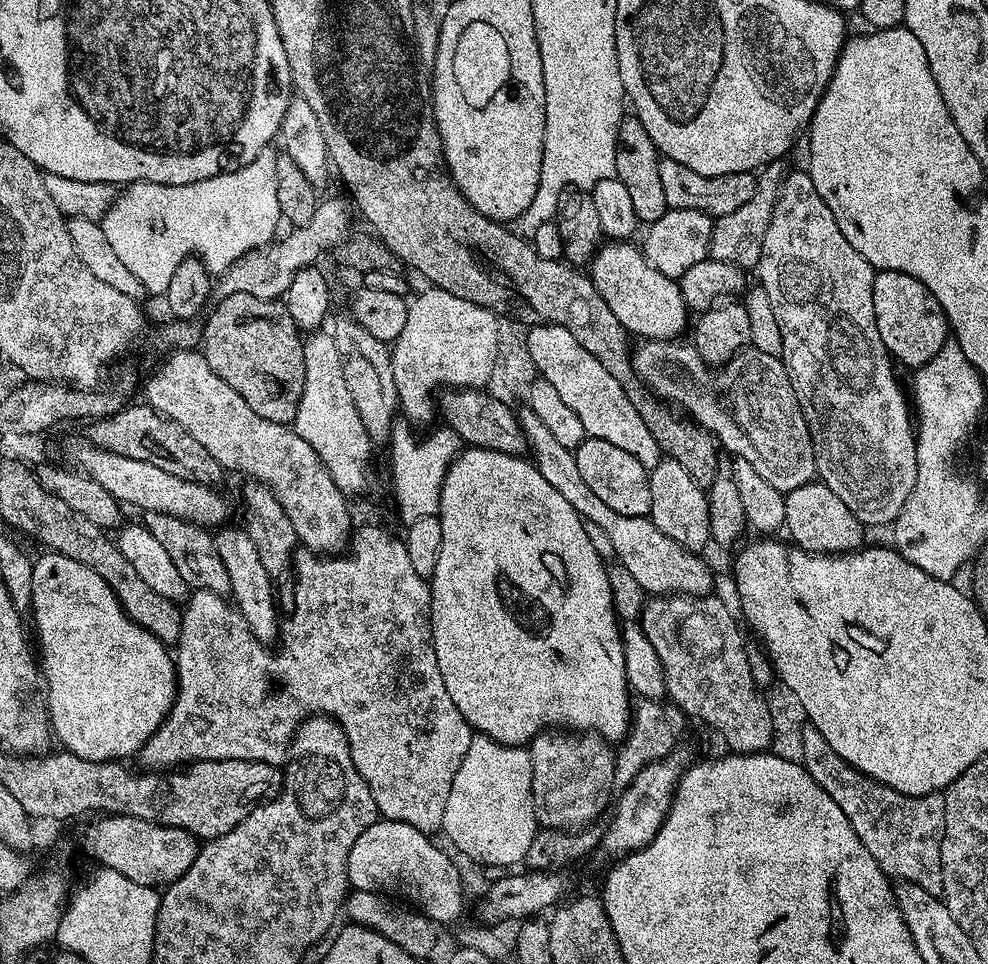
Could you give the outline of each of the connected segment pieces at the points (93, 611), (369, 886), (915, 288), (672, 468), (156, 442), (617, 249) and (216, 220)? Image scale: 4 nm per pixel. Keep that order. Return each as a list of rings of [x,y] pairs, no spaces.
[[[51,550],[43,553],[45,556],[36,556],[32,566],[32,607],[30,615],[36,623],[36,640],[40,643],[40,660],[38,656],[38,668],[42,673],[42,684],[46,689],[46,707],[48,710],[48,722],[57,744],[63,751],[72,752],[78,758],[86,758],[90,762],[102,762],[114,760],[127,761],[127,756],[132,756],[143,749],[144,744],[162,726],[167,718],[172,704],[176,701],[176,662],[173,653],[161,643],[156,636],[150,634],[135,624],[124,612],[124,608],[118,602],[116,595],[90,566],[82,566],[82,562],[74,562],[74,558],[66,558],[61,552]]]
[[[377,818],[366,830],[362,830],[362,834],[358,834],[358,842],[354,842],[350,850],[347,883],[349,880],[351,887],[358,892],[379,892],[393,898],[408,896],[407,903],[435,920],[437,925],[454,923],[463,914],[466,899],[463,882],[460,881],[460,869],[457,861],[452,861],[432,840],[435,839],[429,833],[414,830],[414,826],[406,826],[406,822]]]
[[[876,272],[874,278],[874,318],[878,322],[878,334],[882,334],[882,342],[886,346],[889,356],[897,365],[905,364],[909,370],[915,370],[922,367],[938,350],[942,350],[944,344],[949,343],[950,329],[948,322],[944,318],[942,306],[938,306],[938,298],[918,282],[910,274],[901,272]]]
[[[664,456],[650,469],[648,474],[650,482],[650,518],[666,538],[674,538],[678,546],[688,552],[703,553],[704,547],[712,540],[710,530],[710,510],[708,509],[708,494],[705,489],[690,478],[690,470],[686,470],[674,458]]]
[[[139,403],[129,408],[121,407],[103,419],[93,419],[88,424],[90,426],[86,434],[91,445],[126,458],[138,458],[138,462],[151,462],[161,470],[166,470],[166,474],[174,474],[174,478],[182,478],[186,482],[219,485],[219,480],[226,476],[226,469],[218,463],[214,454],[203,448],[191,434],[186,434],[178,422],[167,420],[162,413],[155,412],[145,403]]]
[[[632,242],[601,243],[590,265],[590,275],[594,286],[598,294],[602,294],[606,306],[614,310],[614,318],[618,318],[618,322],[622,322],[622,326],[633,337],[640,336],[636,338],[644,340],[675,340],[681,335],[680,331],[684,327],[685,329],[689,327],[688,316],[690,317],[690,309],[684,304],[680,285],[666,274],[654,270],[654,266],[650,266],[643,251],[637,245],[635,248],[634,245],[635,243]]]
[[[271,147],[264,148],[258,158],[254,158],[254,162],[246,167],[223,172],[202,182],[190,182],[182,186],[138,182],[127,185],[117,195],[100,225],[114,254],[118,254],[122,266],[126,266],[126,270],[138,278],[145,293],[163,294],[170,286],[170,278],[174,278],[174,270],[178,270],[180,263],[193,254],[206,258],[209,273],[221,274],[248,251],[273,243],[277,235],[276,227],[282,224],[282,217],[278,206],[277,153],[272,151]]]

